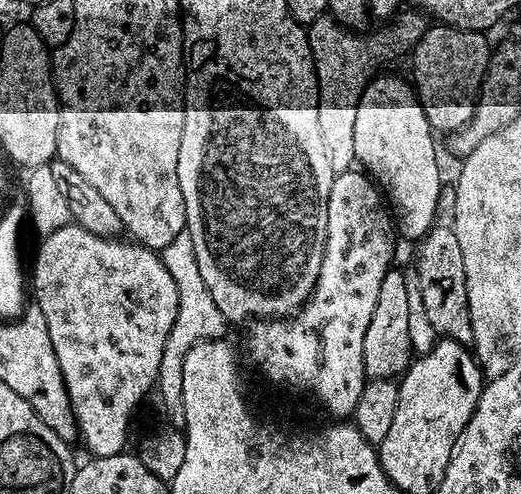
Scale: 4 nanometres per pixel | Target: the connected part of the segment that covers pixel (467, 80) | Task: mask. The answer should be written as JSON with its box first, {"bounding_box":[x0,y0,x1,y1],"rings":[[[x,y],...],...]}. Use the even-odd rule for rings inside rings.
{"bounding_box":[412,25,492,133],"rings":[[[445,25],[430,26],[434,27],[428,28],[416,39],[417,43],[412,52],[412,83],[431,128],[438,133],[449,133],[468,125],[472,117],[474,102],[482,87],[486,66],[490,63],[492,46],[486,40],[487,36],[480,31],[465,31]]]}

